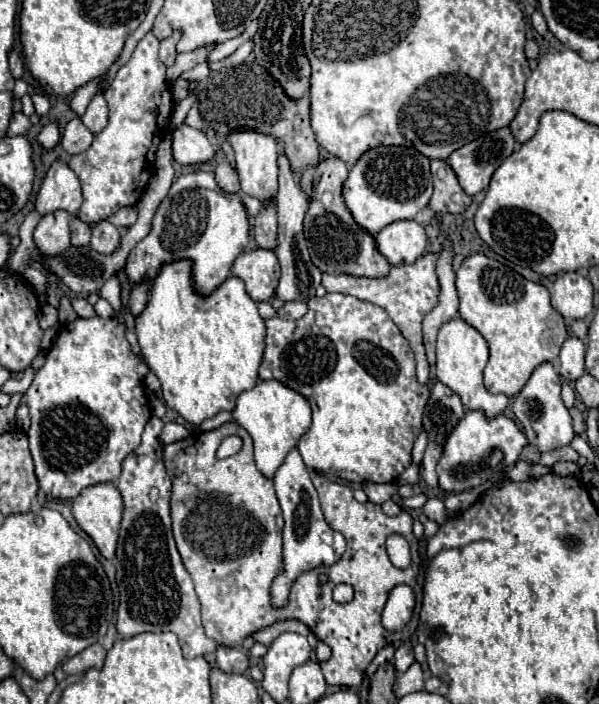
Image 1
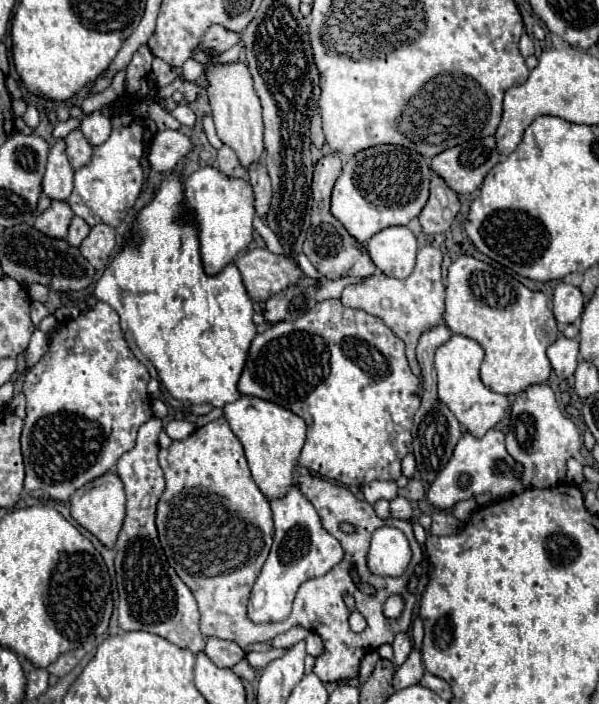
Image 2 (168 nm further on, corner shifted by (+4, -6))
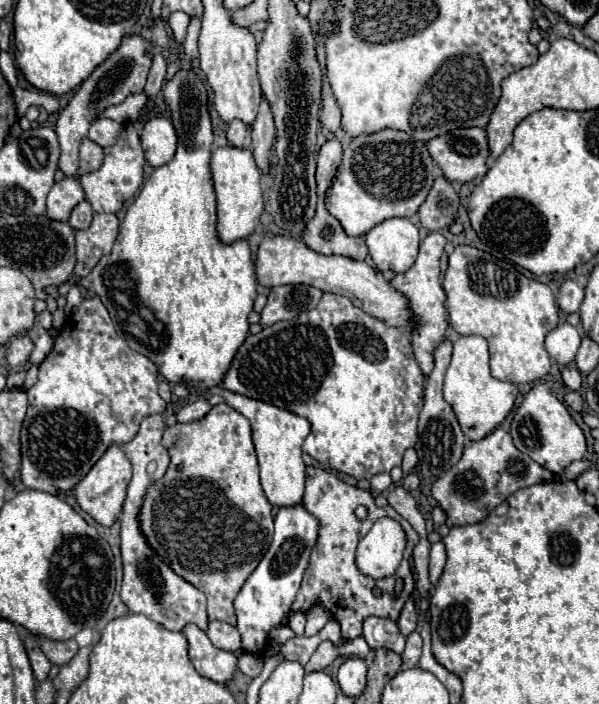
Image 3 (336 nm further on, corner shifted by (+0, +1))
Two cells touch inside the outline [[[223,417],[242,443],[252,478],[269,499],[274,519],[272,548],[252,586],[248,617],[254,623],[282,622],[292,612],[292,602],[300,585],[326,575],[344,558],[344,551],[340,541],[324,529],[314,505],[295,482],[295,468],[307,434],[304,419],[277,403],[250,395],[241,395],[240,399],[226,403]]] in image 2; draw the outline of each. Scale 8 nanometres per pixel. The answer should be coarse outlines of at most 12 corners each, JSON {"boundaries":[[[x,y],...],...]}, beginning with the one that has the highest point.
{"boundaries":[[[250,395],[223,417],[269,500],[284,496],[307,434],[304,419]],[[293,483],[269,500],[274,538],[248,617],[289,617],[304,581],[344,558]]]}

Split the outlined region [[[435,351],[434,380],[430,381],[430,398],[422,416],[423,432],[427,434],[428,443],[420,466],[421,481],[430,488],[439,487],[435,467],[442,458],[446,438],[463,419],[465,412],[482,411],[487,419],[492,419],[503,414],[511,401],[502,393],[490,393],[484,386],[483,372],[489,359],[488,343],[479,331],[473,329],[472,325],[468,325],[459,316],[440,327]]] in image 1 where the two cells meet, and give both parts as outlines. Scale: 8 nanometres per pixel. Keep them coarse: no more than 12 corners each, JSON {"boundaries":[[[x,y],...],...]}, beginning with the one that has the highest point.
{"boundaries":[[[459,316],[438,330],[434,379],[487,419],[511,399],[490,393],[489,347]],[[437,379],[422,416],[428,443],[420,477],[438,488],[435,467],[463,419],[460,397]]]}

